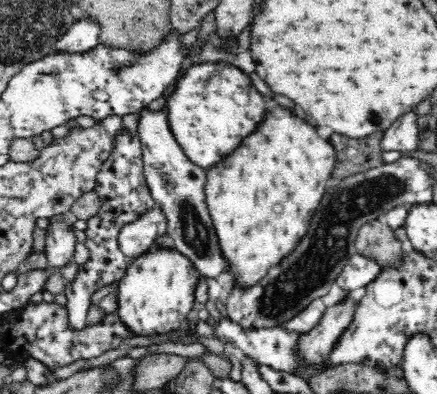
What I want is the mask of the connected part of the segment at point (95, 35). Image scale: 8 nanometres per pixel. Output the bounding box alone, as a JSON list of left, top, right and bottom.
[53,16,99,55]

